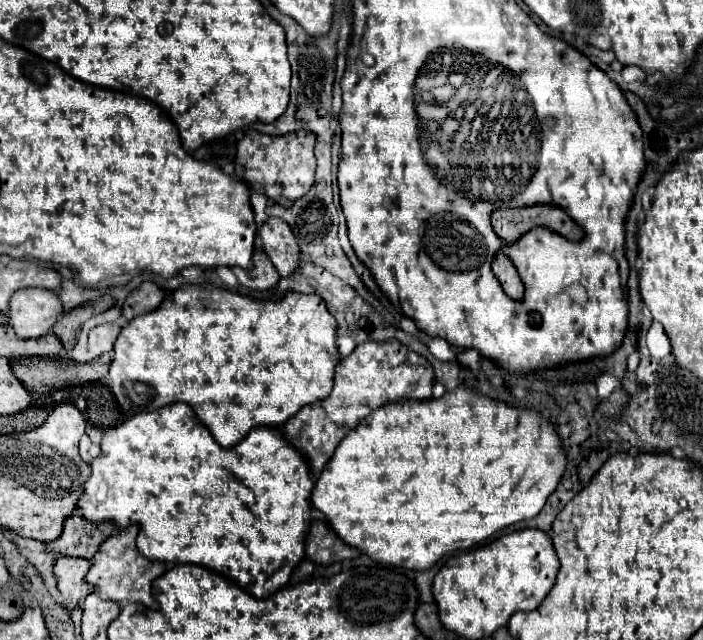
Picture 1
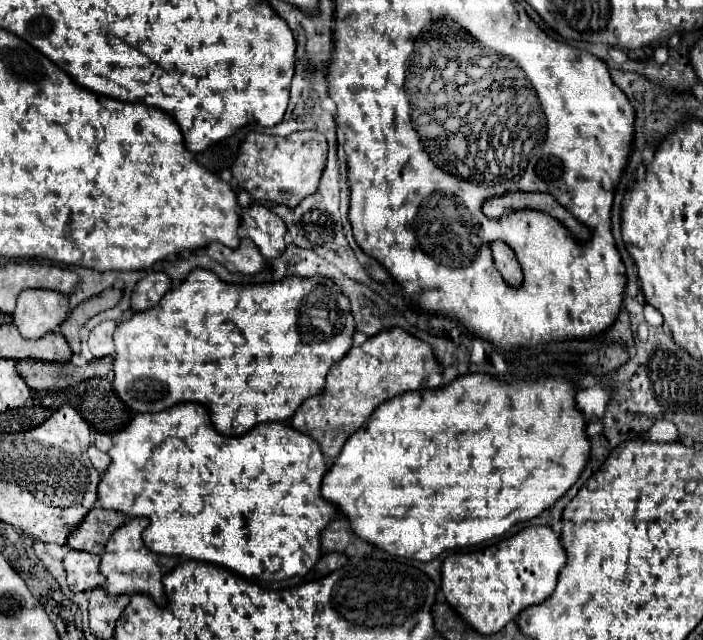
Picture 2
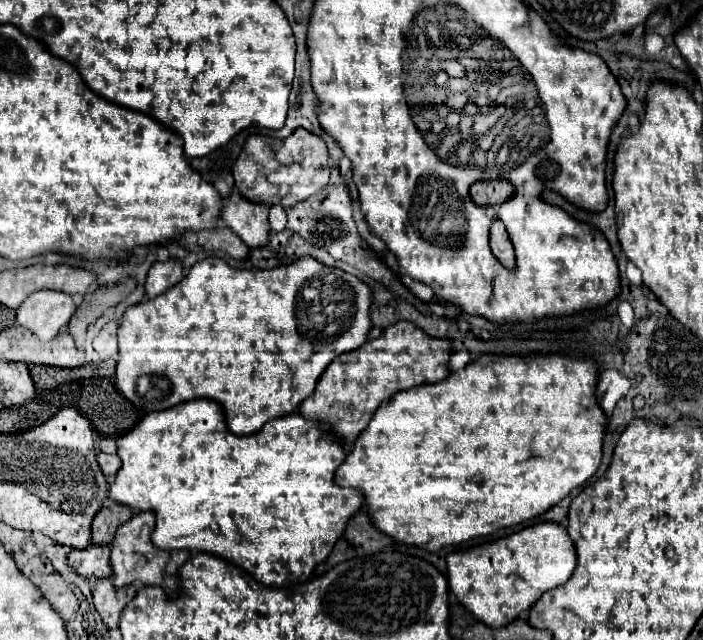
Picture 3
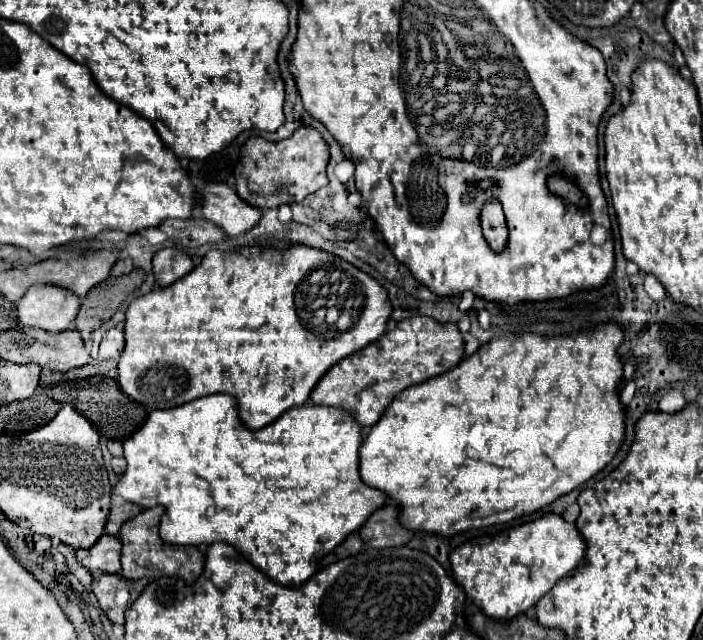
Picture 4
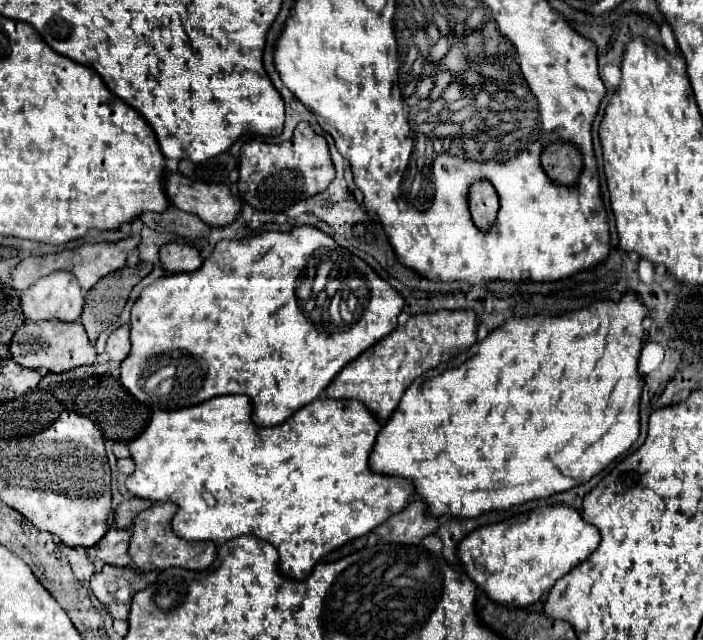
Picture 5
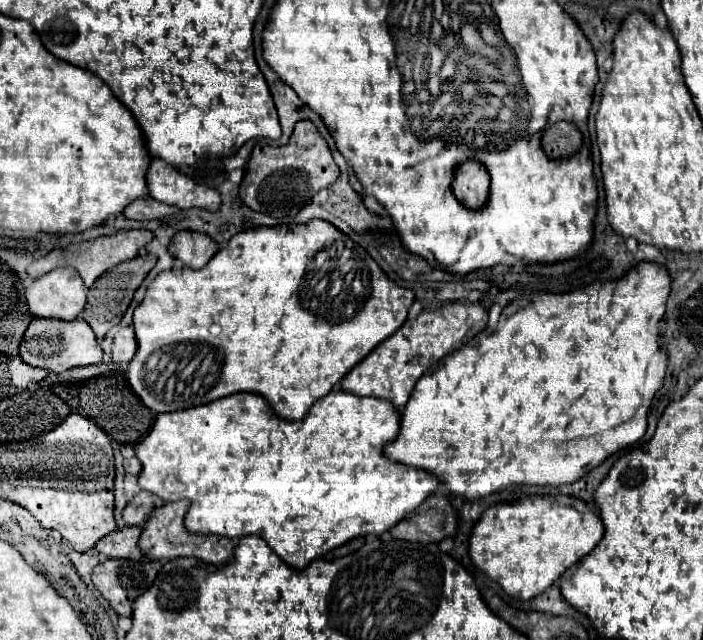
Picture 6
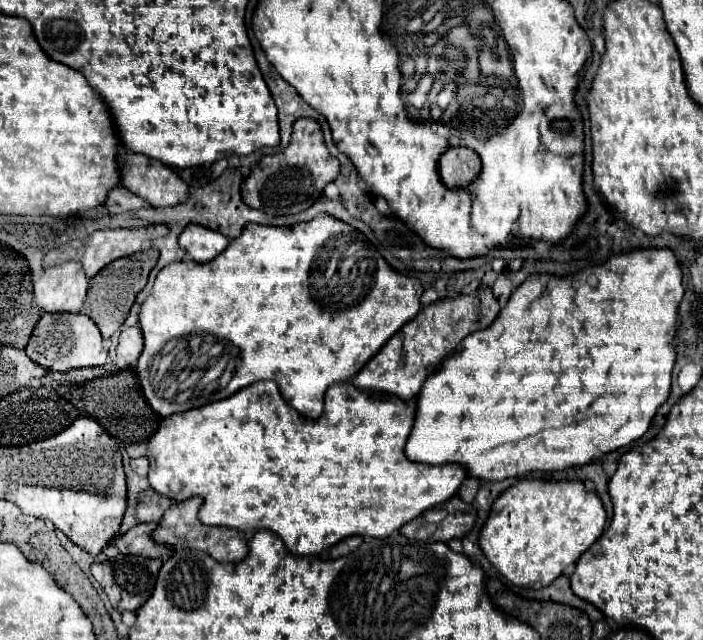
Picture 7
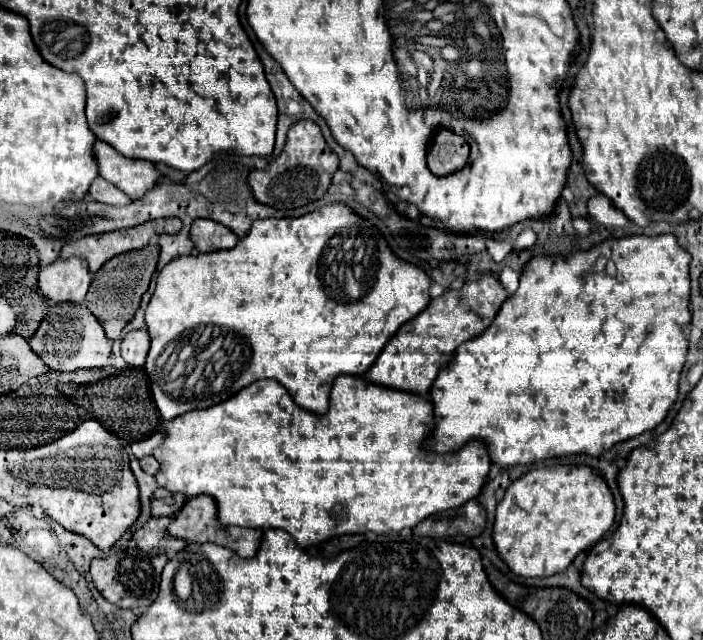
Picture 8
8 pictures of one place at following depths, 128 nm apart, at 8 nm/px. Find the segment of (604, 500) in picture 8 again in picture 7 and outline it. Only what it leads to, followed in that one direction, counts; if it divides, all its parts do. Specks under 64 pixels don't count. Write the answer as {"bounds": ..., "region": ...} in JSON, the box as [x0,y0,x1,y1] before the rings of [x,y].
{"bounds":[478,480,606,590],"region":[[[520,480],[498,496],[484,522],[478,544],[490,564],[514,586],[540,590],[556,580],[580,554],[584,554],[604,532],[606,510],[596,492],[588,492],[582,482],[574,480]]]}

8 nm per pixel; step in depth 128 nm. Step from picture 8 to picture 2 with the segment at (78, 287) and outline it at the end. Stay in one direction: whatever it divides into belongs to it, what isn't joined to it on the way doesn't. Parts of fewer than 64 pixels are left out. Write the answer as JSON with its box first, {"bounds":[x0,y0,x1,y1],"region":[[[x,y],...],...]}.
{"bounds":[12,290,68,338],"region":[[[24,290],[18,296],[12,318],[24,338],[42,338],[50,332],[58,332],[68,312],[66,294],[54,290]]]}

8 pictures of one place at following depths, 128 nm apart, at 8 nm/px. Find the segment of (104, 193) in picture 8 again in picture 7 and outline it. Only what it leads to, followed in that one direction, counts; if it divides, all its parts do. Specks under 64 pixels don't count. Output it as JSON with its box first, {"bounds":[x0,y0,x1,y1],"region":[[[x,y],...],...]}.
{"bounds":[106,188,150,214],"region":[[[114,188],[108,194],[108,202],[106,202],[106,210],[110,214],[122,214],[122,212],[130,212],[130,210],[140,210],[140,208],[150,208],[150,204],[146,200],[142,200],[140,196],[132,194],[126,188]]]}

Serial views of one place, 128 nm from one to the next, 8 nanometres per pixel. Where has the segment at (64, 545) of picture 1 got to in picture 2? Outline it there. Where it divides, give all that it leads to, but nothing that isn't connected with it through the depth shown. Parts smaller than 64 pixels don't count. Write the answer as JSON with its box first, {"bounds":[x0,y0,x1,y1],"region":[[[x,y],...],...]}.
{"bounds":[66,506,124,554],"region":[[[94,506],[86,514],[86,518],[78,524],[74,534],[70,534],[66,546],[90,554],[102,554],[110,534],[122,524],[124,524],[124,514],[114,510],[104,510],[102,506]]]}

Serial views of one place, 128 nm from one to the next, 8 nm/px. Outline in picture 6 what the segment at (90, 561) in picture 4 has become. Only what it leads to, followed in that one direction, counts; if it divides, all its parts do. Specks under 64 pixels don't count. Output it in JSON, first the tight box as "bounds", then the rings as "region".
{"bounds":[96,526,144,560],"region":[[[126,526],[122,530],[114,530],[108,536],[104,536],[96,550],[108,558],[124,558],[124,560],[140,560],[144,554],[138,548],[138,538],[140,538],[142,528],[138,526]]]}

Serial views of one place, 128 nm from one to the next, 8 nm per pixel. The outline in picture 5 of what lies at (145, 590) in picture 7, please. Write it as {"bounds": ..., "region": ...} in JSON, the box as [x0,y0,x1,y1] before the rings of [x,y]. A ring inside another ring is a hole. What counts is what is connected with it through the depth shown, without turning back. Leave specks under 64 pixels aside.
{"bounds":[90,564,156,620],"region":[[[106,564],[100,572],[92,576],[90,588],[112,618],[126,620],[130,612],[130,596],[134,596],[138,590],[144,590],[154,580],[156,580],[154,572],[138,574],[130,568],[116,568]],[[118,592],[124,594],[118,598]]]}

